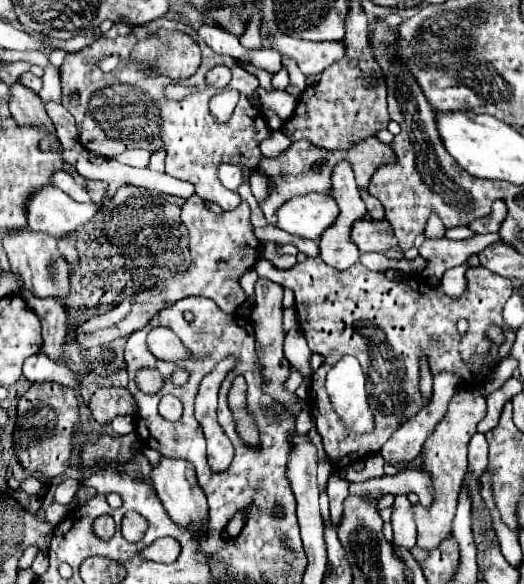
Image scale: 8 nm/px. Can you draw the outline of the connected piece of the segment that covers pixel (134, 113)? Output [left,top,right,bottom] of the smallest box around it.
[60,24,270,210]

